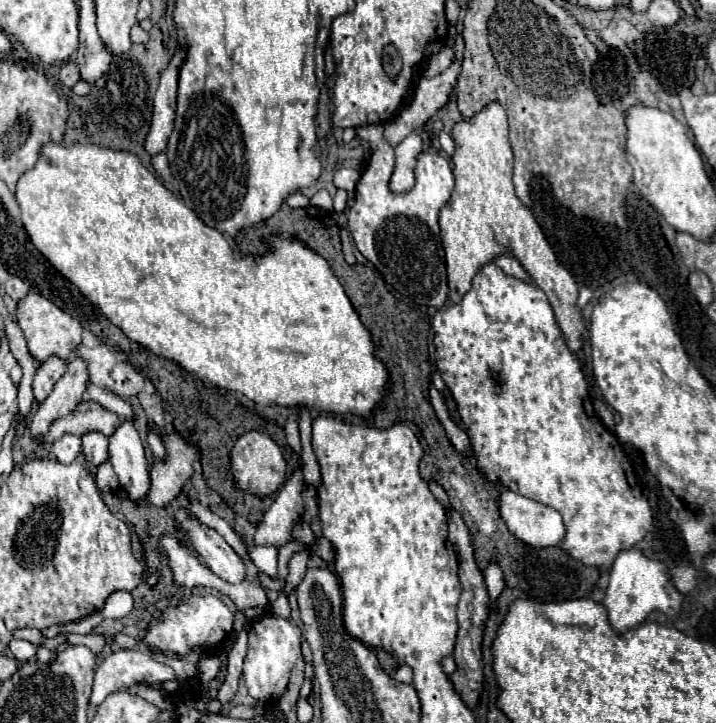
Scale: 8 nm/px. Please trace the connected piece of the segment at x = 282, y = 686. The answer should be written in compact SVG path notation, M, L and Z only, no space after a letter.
M265 614L256 619L248 633L248 650L244 660L242 675L248 686L248 694L258 702L272 702L286 690L292 666L296 664L300 652L302 634L292 620L284 620L273 614Z

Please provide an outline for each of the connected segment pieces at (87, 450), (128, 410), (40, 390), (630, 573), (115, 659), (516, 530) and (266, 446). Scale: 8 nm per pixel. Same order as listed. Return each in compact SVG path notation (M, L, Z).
M88 432L82 436L82 452L92 466L100 466L108 460L108 436L100 432Z
M88 382L86 390L90 394L90 400L94 400L94 402L102 404L104 408L116 412L120 418L126 418L126 420L132 420L132 422L136 420L136 412L132 408L132 404L128 404L124 398L120 398L120 396L116 396L116 394L96 386L96 384L92 384L92 382Z
M50 356L48 360L40 364L40 368L36 370L36 378L34 378L34 396L38 402L44 402L44 398L52 392L54 384L66 372L66 366L68 362L58 356Z
M624 550L614 560L614 566L610 570L610 584L606 588L606 596L602 600L602 606L608 612L608 620L616 634L624 634L638 624L646 620L646 616L654 610L662 610L668 616L674 616L680 612L682 606L682 594L672 586L668 578L668 568L662 562L650 560L642 556L640 550Z
M116 650L96 668L90 704L98 706L108 694L126 690L136 682L160 684L168 680L176 680L176 672L154 660L148 650Z
M502 490L500 514L510 532L532 548L558 546L566 536L564 520L554 508L516 492Z
M252 430L252 432L242 434L236 440L236 444L230 452L230 472L236 482L236 488L262 498L262 496L276 494L280 490L282 482L286 480L286 460L282 456L282 450L278 448L278 444L268 434Z

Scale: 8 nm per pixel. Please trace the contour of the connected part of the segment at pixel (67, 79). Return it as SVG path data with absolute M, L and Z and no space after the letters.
M64 62L60 72L58 72L58 78L64 86L74 86L78 80L80 80L80 72L78 72L78 64L76 62Z

